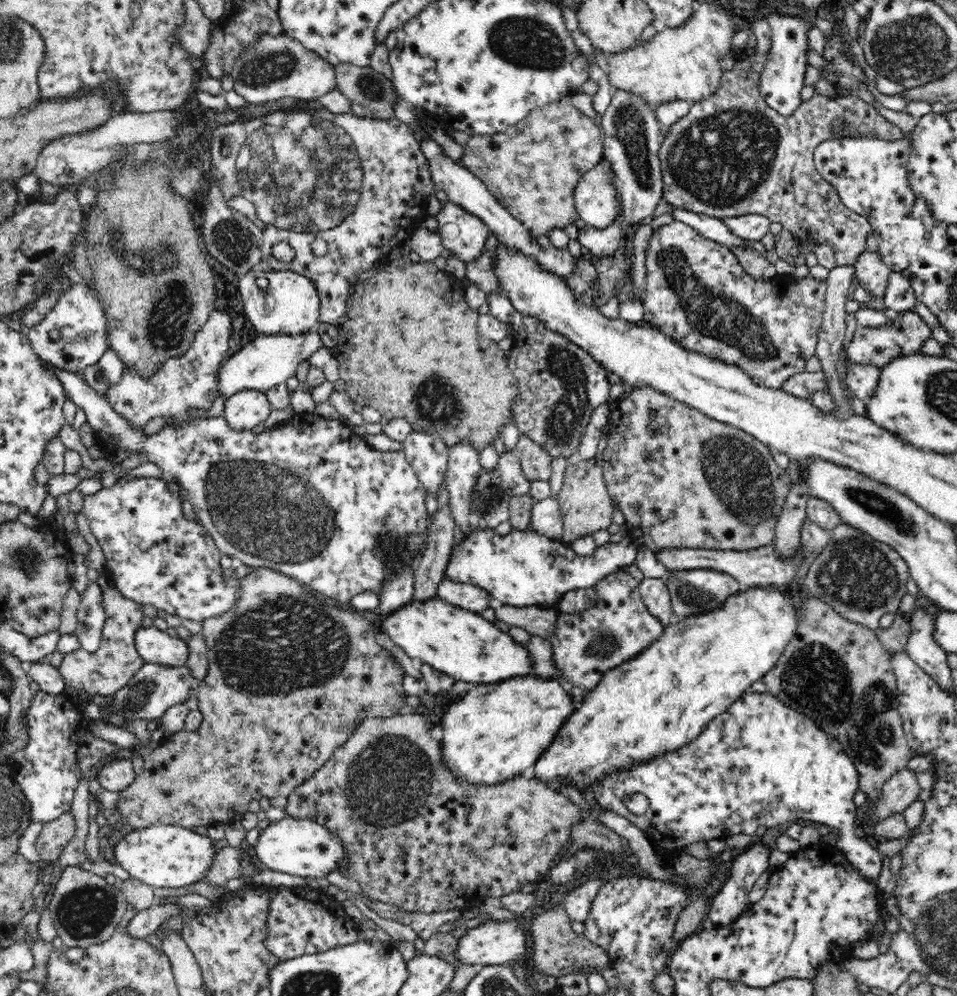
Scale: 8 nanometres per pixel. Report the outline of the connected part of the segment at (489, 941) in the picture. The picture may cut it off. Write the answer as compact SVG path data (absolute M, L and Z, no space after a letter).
M516 919L506 922L486 920L485 923L468 929L466 934L458 939L458 947L452 954L458 964L473 965L477 968L490 964L510 964L526 958L526 934Z

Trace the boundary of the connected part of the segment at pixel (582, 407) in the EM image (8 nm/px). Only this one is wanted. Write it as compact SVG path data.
M523 318L522 326L512 338L514 346L507 353L507 364L517 379L519 394L512 402L512 412L519 434L526 435L540 445L552 460L563 457L570 464L576 462L582 437L594 409L608 402L611 384L606 379L606 369L572 341L548 330L538 318Z

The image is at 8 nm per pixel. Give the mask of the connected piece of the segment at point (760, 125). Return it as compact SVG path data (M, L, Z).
M767 19L753 22L751 27L754 36L756 36L756 47L748 47L744 51L741 51L735 62L734 68L730 71L723 72L718 90L708 98L702 99L698 103L692 103L689 112L683 118L674 122L674 124L661 134L662 142L658 150L658 159L660 159L660 173L662 173L662 198L666 200L667 204L674 206L674 208L684 209L712 218L723 219L744 216L747 214L763 214L764 216L767 216L771 222L779 222L784 230L791 232L795 238L802 243L812 242L818 245L828 245L832 247L835 252L835 259L838 266L853 265L860 252L864 252L864 250L867 249L866 236L873 231L872 225L870 225L870 221L868 221L866 215L852 212L842 204L840 197L838 197L838 193L836 193L836 189L834 189L830 183L826 182L818 172L818 169L816 169L813 159L814 150L820 142L824 142L826 138L832 136L832 133L835 130L835 120L840 120L842 127L844 127L844 133L853 134L853 136L871 134L876 138L882 138L884 140L898 140L898 138L902 138L903 134L896 128L896 126L894 126L894 124L890 124L886 118L882 117L876 111L874 106L867 104L858 96L854 97L854 95L848 95L846 97L837 96L835 98L814 95L807 102L801 103L795 110L796 114L794 114L794 116L790 116L790 118L780 116L779 112L776 112L772 107L766 105L766 102L764 102L759 91L759 80L769 55L769 48L771 47L771 28Z

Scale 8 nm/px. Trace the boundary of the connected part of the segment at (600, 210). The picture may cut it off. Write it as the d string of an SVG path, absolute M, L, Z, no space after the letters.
M602 160L582 175L572 191L574 209L585 224L606 228L616 221L618 194L614 173Z

